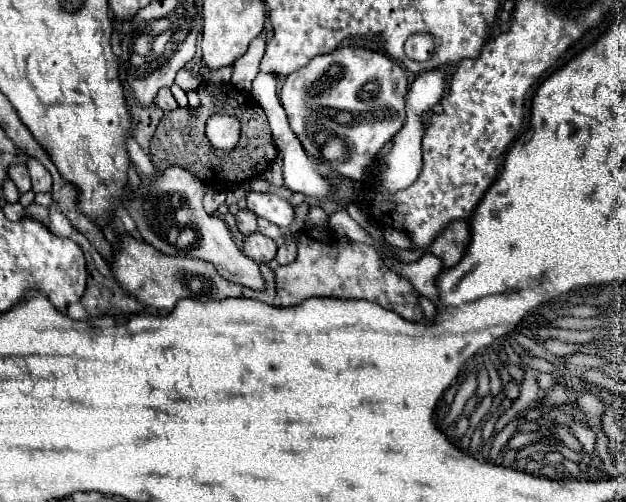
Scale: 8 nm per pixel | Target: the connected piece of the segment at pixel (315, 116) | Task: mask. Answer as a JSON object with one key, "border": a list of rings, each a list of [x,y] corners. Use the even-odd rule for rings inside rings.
{"border":[[[339,47],[333,53],[315,57],[301,71],[291,73],[281,87],[279,99],[287,111],[291,129],[311,157],[329,163],[331,169],[343,177],[349,177],[353,181],[367,181],[381,149],[405,123],[407,87],[409,81],[405,69],[387,55],[363,47]]]}

